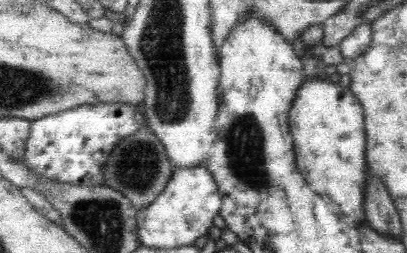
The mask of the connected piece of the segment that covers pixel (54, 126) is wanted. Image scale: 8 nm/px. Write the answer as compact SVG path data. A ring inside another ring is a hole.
M102 102L58 112L32 120L25 146L25 166L46 180L61 183L102 187L103 167L121 139L134 135L143 126L144 114L139 106L128 103Z

